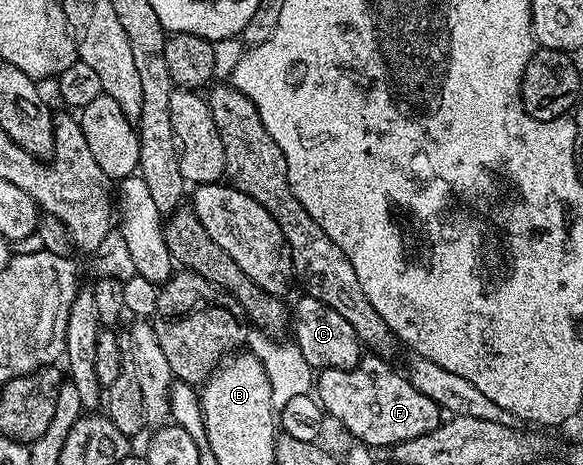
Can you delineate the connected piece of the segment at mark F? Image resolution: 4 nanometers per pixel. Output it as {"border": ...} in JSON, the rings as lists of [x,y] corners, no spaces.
{"border":[[[365,356],[350,370],[323,370],[315,378],[315,394],[324,407],[324,413],[330,419],[333,417],[347,433],[354,434],[357,437],[354,439],[358,443],[370,448],[378,448],[377,446],[395,448],[400,442],[415,440],[431,432],[443,421],[442,409],[419,392],[418,388],[413,387],[402,371],[400,374],[389,365],[384,358]]]}

